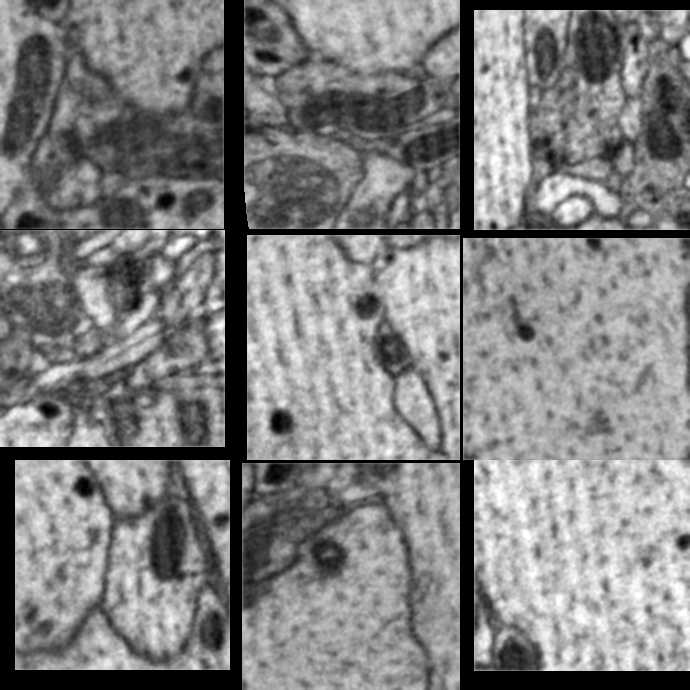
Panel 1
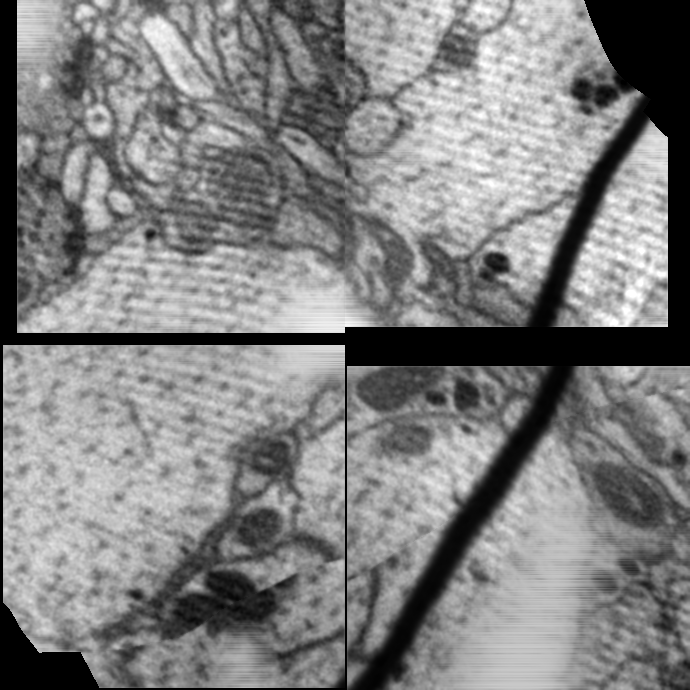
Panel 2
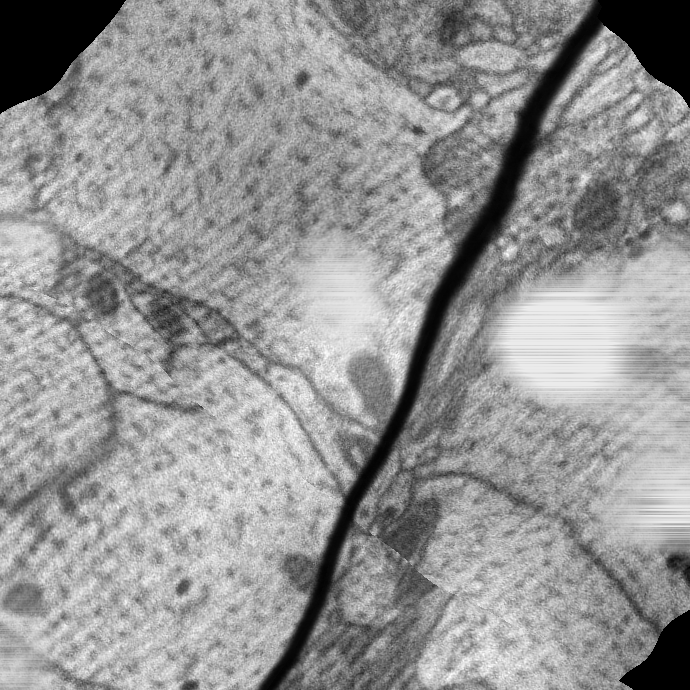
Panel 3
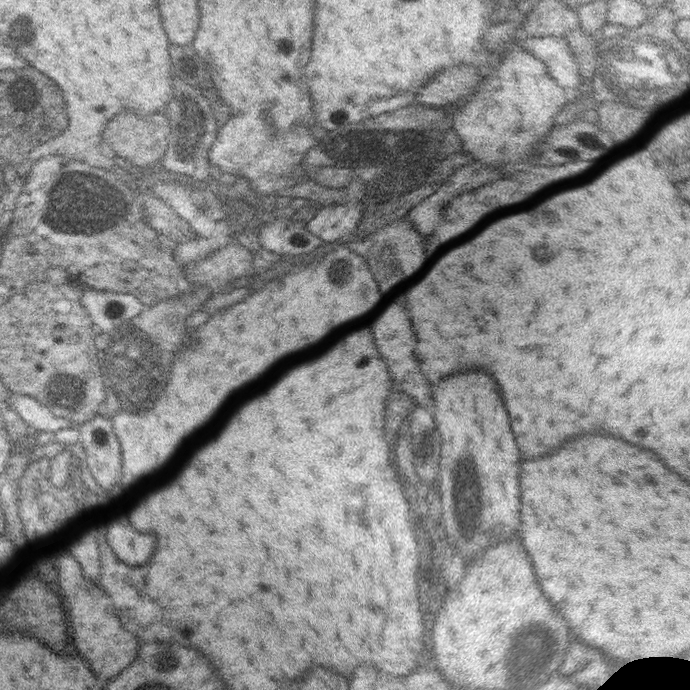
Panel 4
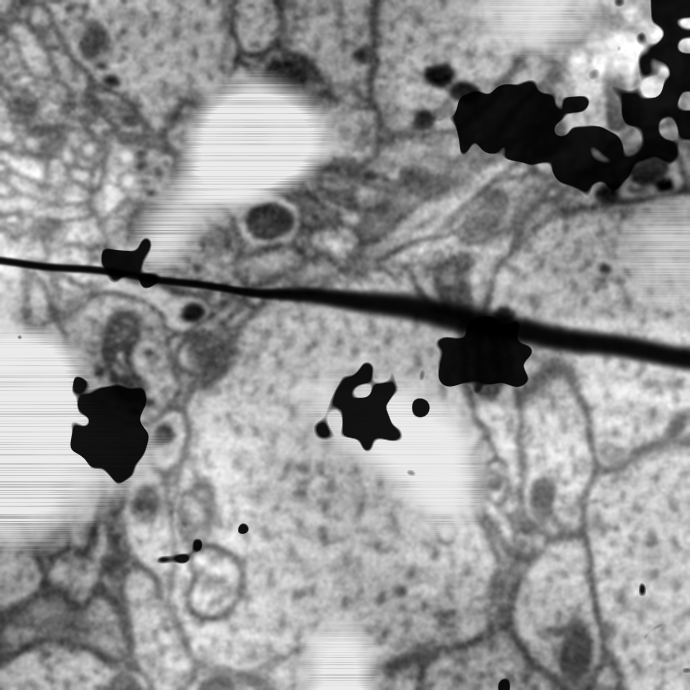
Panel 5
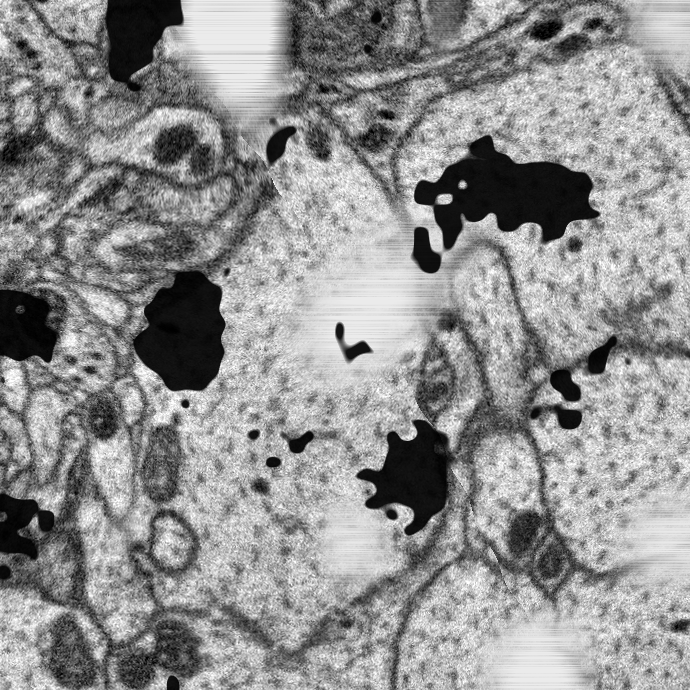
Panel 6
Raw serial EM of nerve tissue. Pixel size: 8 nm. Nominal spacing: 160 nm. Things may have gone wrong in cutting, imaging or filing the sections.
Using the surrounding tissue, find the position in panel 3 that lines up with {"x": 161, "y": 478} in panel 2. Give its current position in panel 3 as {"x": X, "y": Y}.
{"x": 176, "y": 218}

